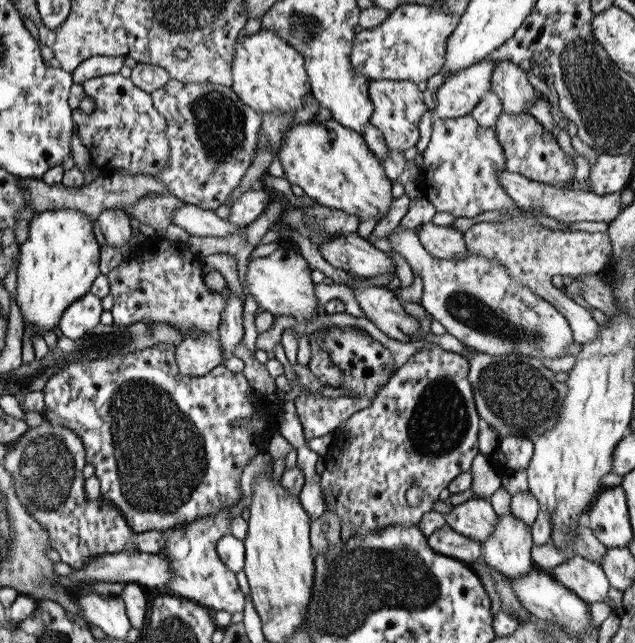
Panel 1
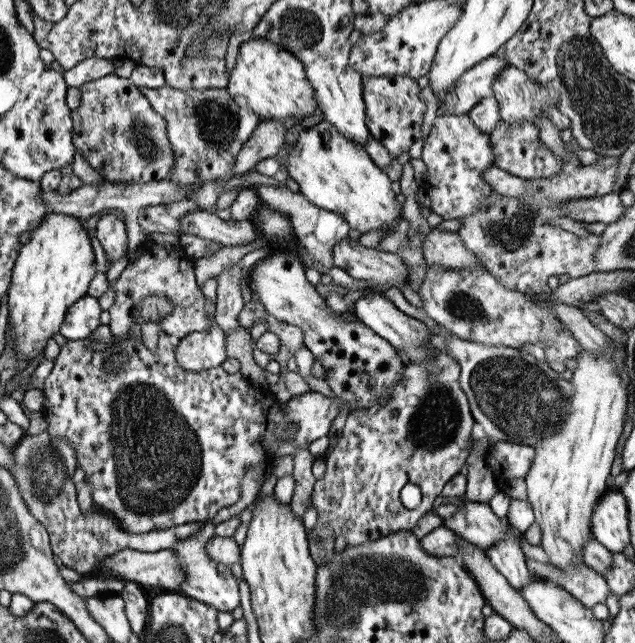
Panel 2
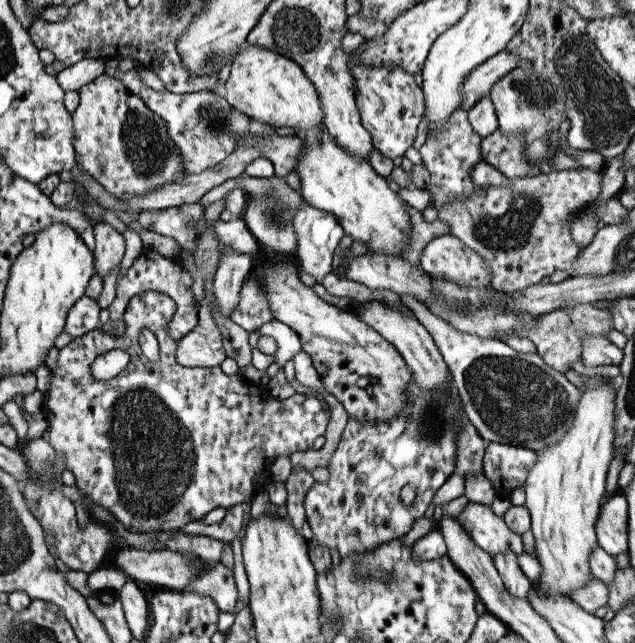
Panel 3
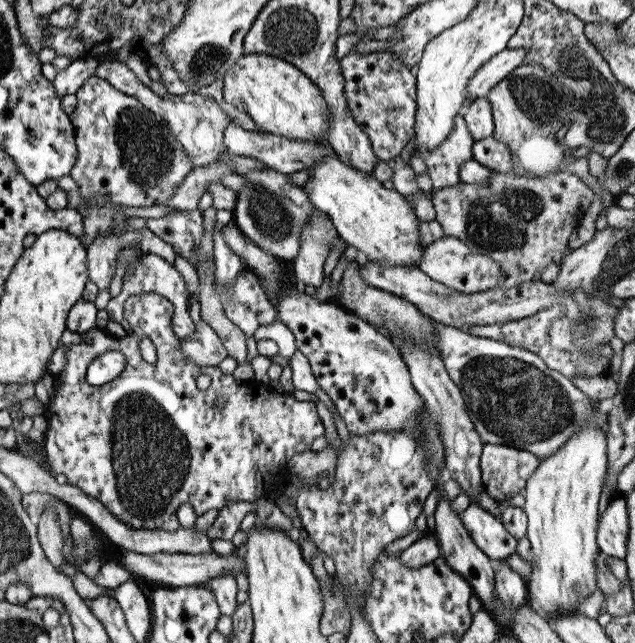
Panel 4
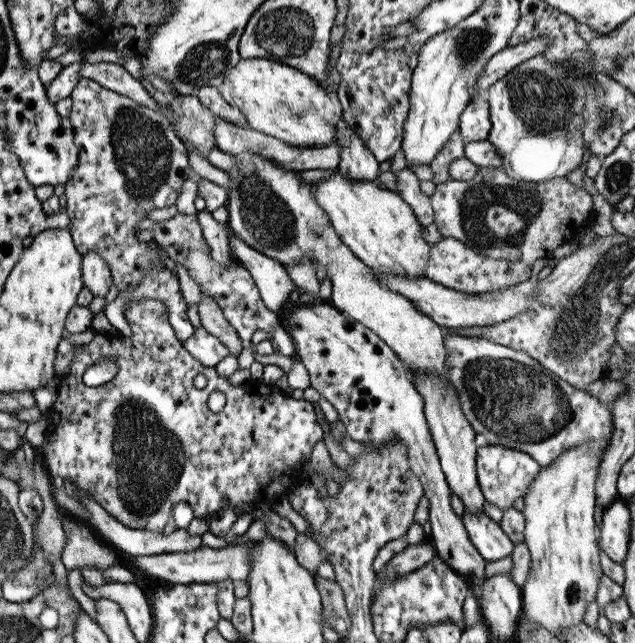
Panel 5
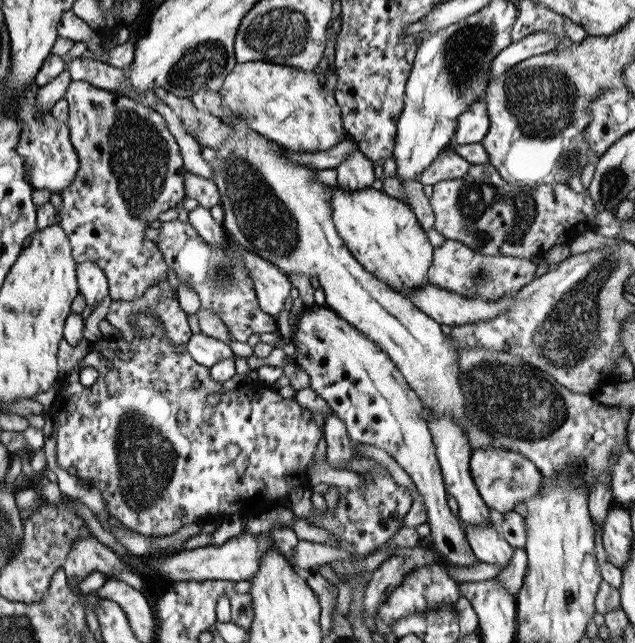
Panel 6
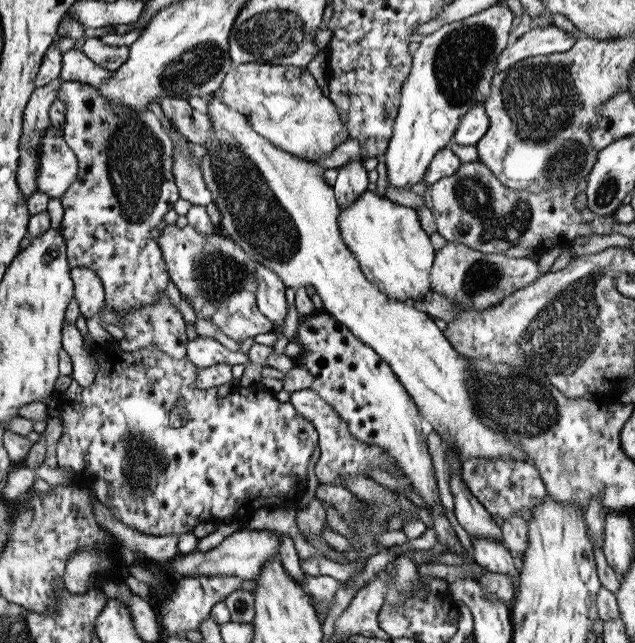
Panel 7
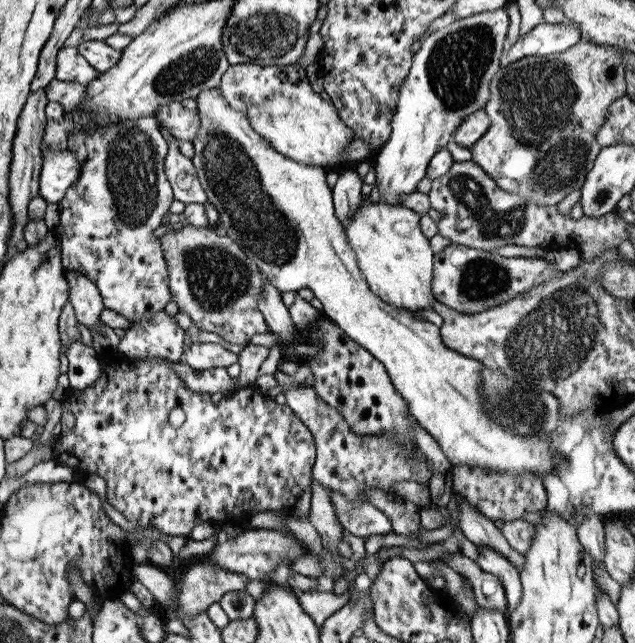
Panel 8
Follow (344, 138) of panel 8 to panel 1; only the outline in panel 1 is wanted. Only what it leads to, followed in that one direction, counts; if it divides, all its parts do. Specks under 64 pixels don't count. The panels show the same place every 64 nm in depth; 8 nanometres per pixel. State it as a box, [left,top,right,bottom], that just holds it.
[230,29,310,114]

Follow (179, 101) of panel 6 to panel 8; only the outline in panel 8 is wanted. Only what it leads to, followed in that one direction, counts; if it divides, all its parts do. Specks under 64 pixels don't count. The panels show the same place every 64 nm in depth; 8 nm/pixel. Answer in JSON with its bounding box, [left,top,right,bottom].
[152,101,199,142]

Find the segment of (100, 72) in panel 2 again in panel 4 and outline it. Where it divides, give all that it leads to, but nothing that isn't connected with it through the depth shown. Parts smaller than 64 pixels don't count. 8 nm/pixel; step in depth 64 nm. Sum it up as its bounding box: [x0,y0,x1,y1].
[53,59,101,97]

